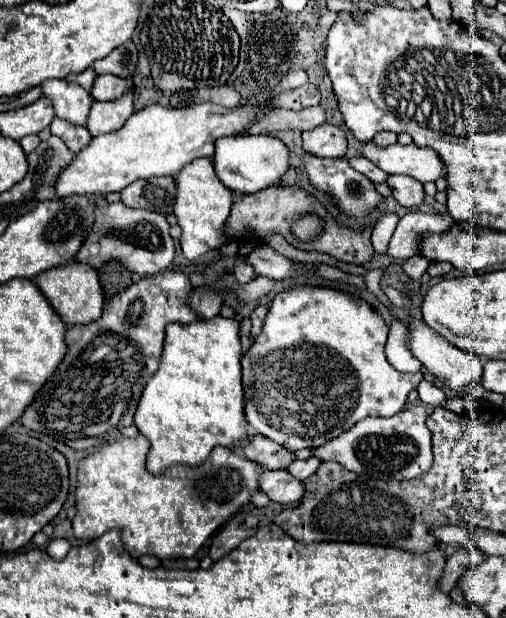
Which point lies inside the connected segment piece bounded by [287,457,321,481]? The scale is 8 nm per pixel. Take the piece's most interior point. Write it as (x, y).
(303, 469)

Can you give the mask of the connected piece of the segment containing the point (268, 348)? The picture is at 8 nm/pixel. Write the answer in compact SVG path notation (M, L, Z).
M295 285L275 295L261 335L243 355L243 389L247 423L275 443L299 451L319 447L349 431L365 417L391 417L403 411L407 395L423 379L421 373L399 373L385 357L389 327L361 297L315 285Z

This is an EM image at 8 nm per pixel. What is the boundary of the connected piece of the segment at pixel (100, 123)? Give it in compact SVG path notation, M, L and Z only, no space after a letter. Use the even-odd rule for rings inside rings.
M127 93L127 97L121 97L119 101L93 101L85 127L91 133L91 137L115 133L125 125L125 121L131 115L133 115L133 93Z

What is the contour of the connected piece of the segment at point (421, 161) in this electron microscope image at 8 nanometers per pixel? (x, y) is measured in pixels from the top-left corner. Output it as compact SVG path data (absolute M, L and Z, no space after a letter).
M369 141L361 145L361 153L389 175L409 175L421 183L435 181L445 175L443 163L439 161L437 153L431 149L421 149L413 143L395 143L387 149L375 149L375 145L371 145Z

